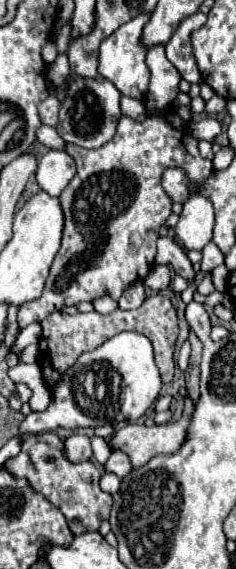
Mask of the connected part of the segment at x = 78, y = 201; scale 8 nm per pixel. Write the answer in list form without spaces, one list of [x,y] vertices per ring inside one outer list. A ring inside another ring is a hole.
[[[163,47],[147,51],[147,67],[151,71],[151,83],[147,91],[149,117],[145,121],[121,117],[115,137],[99,149],[83,149],[75,145],[65,147],[77,163],[77,173],[59,197],[65,215],[61,249],[51,265],[43,295],[37,301],[19,307],[19,329],[43,321],[49,313],[81,301],[95,301],[103,295],[117,301],[131,283],[143,281],[155,261],[159,229],[171,215],[173,207],[173,201],[161,187],[163,171],[169,167],[181,167],[193,189],[203,185],[213,171],[213,163],[199,155],[197,139],[193,139],[189,131],[173,129],[163,117],[159,117],[159,113],[173,105],[181,81],[179,71],[165,57]]]

